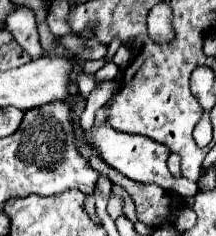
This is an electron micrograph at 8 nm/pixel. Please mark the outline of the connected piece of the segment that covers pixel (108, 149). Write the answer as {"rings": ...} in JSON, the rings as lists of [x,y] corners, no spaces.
{"rings":[[[93,125],[91,129],[83,131],[83,143],[93,147],[97,151],[97,155],[111,165],[113,169],[117,169],[121,175],[139,181],[139,183],[157,183],[163,189],[173,189],[180,196],[194,196],[197,194],[198,185],[195,182],[189,182],[188,179],[175,179],[169,169],[167,169],[167,157],[169,157],[169,149],[153,139],[145,139],[141,135],[125,135],[121,131],[115,131],[109,125]]]}

